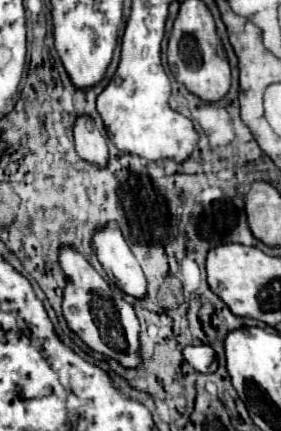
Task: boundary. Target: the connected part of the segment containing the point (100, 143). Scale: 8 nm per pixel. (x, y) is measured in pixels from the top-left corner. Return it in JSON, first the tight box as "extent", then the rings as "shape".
{"extent":[73,116,107,166],"shape":[[[77,116],[73,136],[75,136],[75,150],[83,160],[93,162],[97,166],[107,164],[107,142],[99,134],[89,116]]]}

